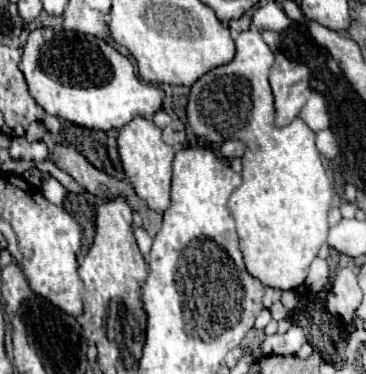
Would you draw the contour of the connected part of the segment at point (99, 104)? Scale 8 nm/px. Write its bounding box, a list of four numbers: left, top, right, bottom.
[21,28,167,130]

